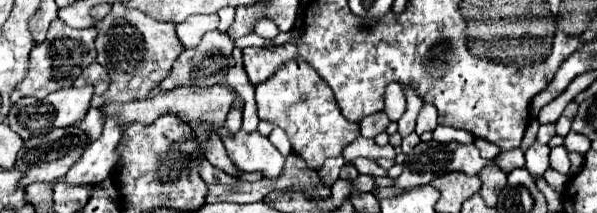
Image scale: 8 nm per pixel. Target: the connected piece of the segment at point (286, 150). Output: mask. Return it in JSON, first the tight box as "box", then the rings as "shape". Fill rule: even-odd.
{"box":[269,127,291,155],"shape":[[[275,127],[275,129],[273,129],[273,133],[269,135],[269,141],[277,147],[279,153],[283,153],[283,155],[289,155],[289,153],[291,153],[289,137],[287,137],[287,133],[285,133],[281,127]]]}

